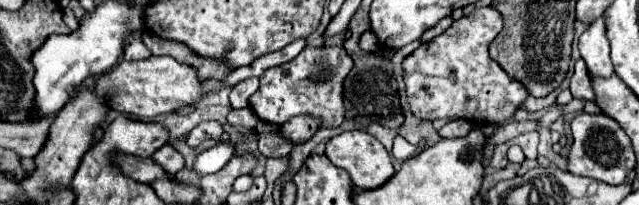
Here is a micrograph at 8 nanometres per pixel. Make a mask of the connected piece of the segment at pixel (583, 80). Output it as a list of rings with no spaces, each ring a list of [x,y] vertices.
[[[583,60],[575,62],[575,70],[571,76],[569,88],[571,88],[573,98],[579,98],[579,100],[593,100],[595,98],[595,92],[591,88],[591,78],[587,76],[587,66]]]

